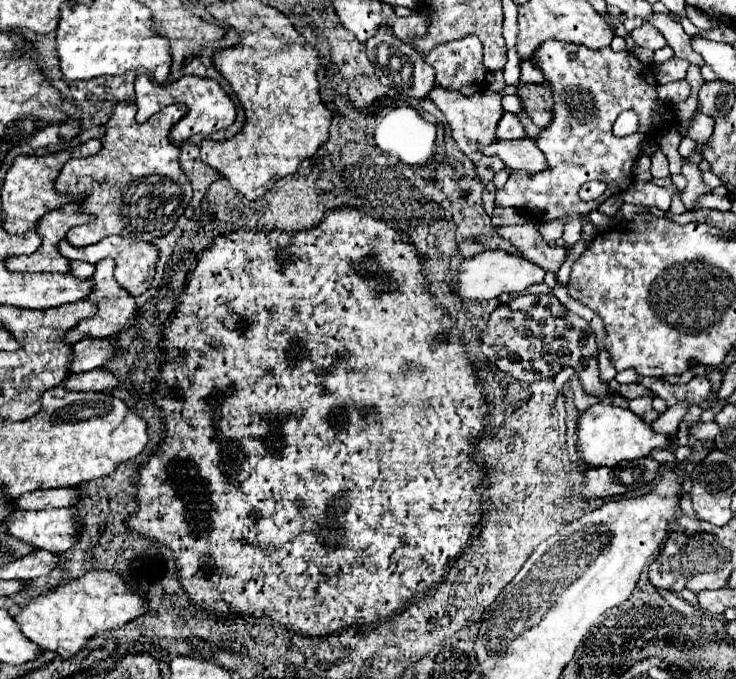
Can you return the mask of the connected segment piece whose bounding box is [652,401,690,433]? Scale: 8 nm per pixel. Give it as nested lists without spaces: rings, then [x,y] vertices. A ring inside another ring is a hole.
[[[680,401],[680,403],[676,403],[676,405],[672,405],[666,413],[662,413],[654,423],[652,423],[652,427],[654,427],[654,431],[658,431],[658,433],[676,433],[678,431],[678,425],[680,425],[680,421],[682,421],[682,417],[688,413],[688,403],[686,401]]]

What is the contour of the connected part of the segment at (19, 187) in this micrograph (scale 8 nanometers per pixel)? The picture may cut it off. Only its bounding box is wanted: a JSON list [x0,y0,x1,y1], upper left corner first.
[2,155,70,235]

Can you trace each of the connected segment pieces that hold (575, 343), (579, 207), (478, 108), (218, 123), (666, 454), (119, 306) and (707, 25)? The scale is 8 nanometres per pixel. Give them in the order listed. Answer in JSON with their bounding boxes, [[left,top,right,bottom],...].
[[480,295,608,401],[496,41,676,247],[430,87,506,185],[135,75,236,143],[650,448,679,466],[66,259,140,343],[686,7,716,29]]

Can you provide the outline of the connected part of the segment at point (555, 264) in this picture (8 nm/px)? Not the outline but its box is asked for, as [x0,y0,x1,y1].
[498,221,566,273]

